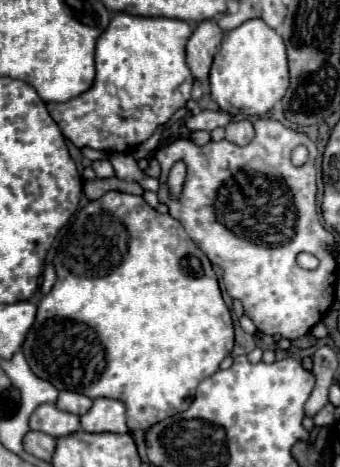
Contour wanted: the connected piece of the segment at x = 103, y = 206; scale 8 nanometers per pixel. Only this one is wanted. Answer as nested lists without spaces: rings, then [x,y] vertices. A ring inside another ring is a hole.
[[[108,191],[106,195],[102,195],[100,199],[90,201],[86,207],[82,207],[66,225],[66,229],[58,235],[56,239],[56,253],[52,259],[54,271],[56,271],[56,283],[52,287],[52,291],[42,297],[42,301],[38,303],[38,313],[36,313],[36,321],[32,325],[32,329],[28,331],[24,343],[22,343],[22,351],[24,357],[32,369],[32,373],[48,383],[52,383],[58,391],[76,391],[88,397],[110,397],[110,399],[120,399],[126,405],[126,415],[128,415],[128,429],[130,431],[146,431],[152,425],[164,421],[166,417],[178,415],[180,411],[186,411],[192,405],[192,399],[196,395],[196,387],[212,377],[222,359],[226,355],[230,355],[232,347],[234,347],[234,327],[232,327],[232,319],[230,319],[230,311],[224,305],[220,287],[218,287],[218,279],[216,273],[212,269],[212,263],[208,261],[208,257],[200,251],[200,247],[188,237],[188,233],[184,231],[184,227],[170,217],[168,213],[162,215],[156,209],[152,209],[144,197],[138,195],[130,195],[124,191]]]

